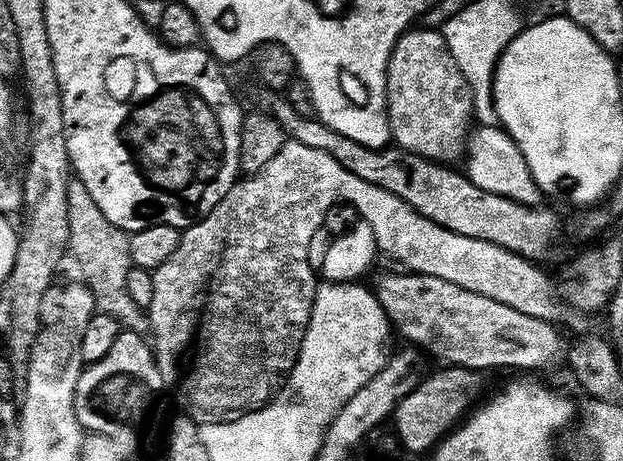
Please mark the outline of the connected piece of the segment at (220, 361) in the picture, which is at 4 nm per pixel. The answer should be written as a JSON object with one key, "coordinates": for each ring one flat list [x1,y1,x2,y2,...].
{"coordinates":[[289,140,261,172,240,177,204,218,186,227,180,233,177,252,153,273,149,334,163,385,175,393,176,400,183,405,182,413,200,424,232,422,259,410,278,394,299,355,319,287,316,269,307,259,309,240,313,240,313,232,323,229,325,212,340,204,353,206,360,216,365,216,375,229,378,249,404,262,408,271,449,280,469,292,509,304,509,308,517,308,525,316,562,323,568,303,561,294,559,299,550,276,531,259,485,240,473,240,473,236,449,232,449,228,425,220,393,192,385,192,385,188,353,176,349,168,341,168,329,152,317,152,317,148]]}

